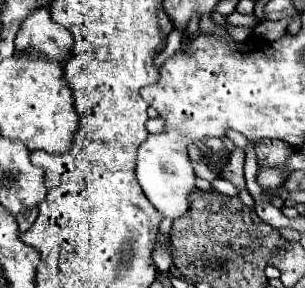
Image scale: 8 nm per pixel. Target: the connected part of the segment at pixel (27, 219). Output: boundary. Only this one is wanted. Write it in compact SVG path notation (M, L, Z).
M34 207L34 209L24 209L22 213L18 213L18 225L20 225L20 231L24 233L24 231L28 231L30 229L30 225L34 223L34 219L36 219L36 213L38 213L38 209Z

